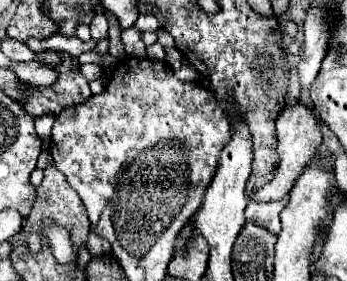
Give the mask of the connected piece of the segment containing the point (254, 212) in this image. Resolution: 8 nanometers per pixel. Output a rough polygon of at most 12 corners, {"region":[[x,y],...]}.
{"region":[[286,200],[248,202],[246,222],[258,222],[272,234],[280,230],[280,212]]}

